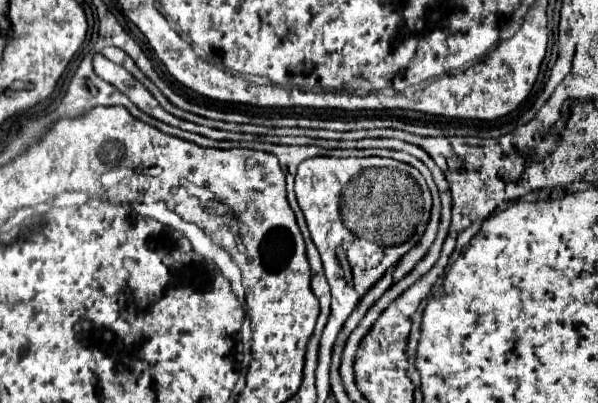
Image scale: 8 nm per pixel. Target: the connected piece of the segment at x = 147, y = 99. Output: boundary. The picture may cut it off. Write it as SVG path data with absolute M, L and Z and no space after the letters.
M102 54L94 56L94 72L110 82L112 86L116 86L120 92L124 92L142 112L146 112L148 116L162 120L170 126L200 134L200 136L208 136L214 140L246 140L246 134L234 134L234 132L222 132L222 130L214 130L214 128L206 128L206 126L198 126L180 118L174 118L172 114L166 114L166 110L162 110L162 106L158 106L158 102L154 102L154 96L130 74L124 70L124 66L118 66L110 60L106 60Z

